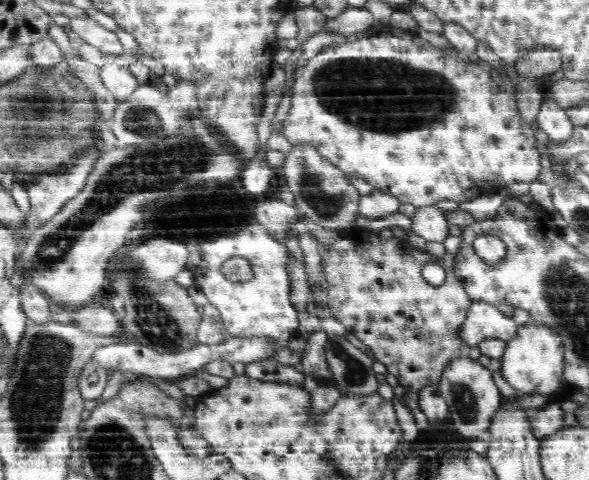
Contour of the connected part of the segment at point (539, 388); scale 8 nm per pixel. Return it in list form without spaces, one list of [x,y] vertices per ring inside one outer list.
[[[536,322],[520,325],[516,335],[507,343],[504,356],[501,358],[502,375],[512,387],[524,393],[552,393],[558,389],[558,383],[564,373],[564,353],[560,337],[557,337],[552,329]]]

